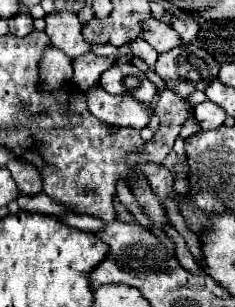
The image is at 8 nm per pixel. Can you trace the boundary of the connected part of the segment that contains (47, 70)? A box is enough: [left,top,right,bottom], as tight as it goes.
[40,48,72,90]

